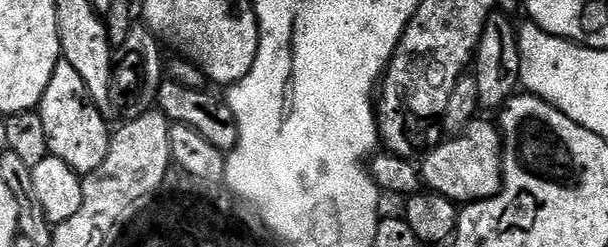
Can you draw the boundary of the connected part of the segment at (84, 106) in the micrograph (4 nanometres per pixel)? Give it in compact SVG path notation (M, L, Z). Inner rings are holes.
M65 59L55 65L55 73L51 73L51 81L47 81L47 89L39 104L39 114L43 121L43 130L47 132L49 154L59 157L78 175L84 177L103 165L103 157L107 157L107 149L111 138L111 127L105 124L102 108L94 103L83 77Z

